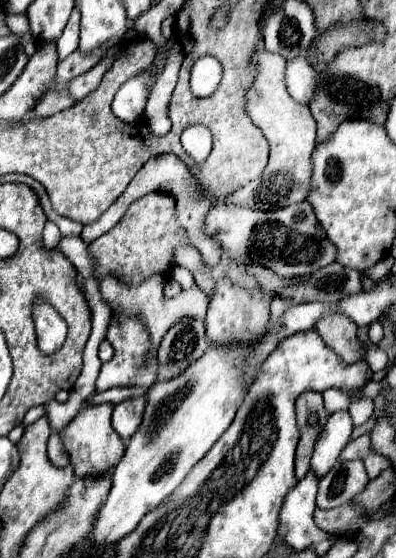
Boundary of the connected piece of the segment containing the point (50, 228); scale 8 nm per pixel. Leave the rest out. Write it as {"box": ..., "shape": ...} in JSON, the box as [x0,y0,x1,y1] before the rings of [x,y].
{"box":[43,221,61,249],"shape":[[[47,221],[45,223],[45,231],[43,231],[43,243],[45,243],[45,247],[55,249],[57,243],[59,243],[59,239],[61,239],[61,235],[59,235],[55,223],[53,221]]]}

